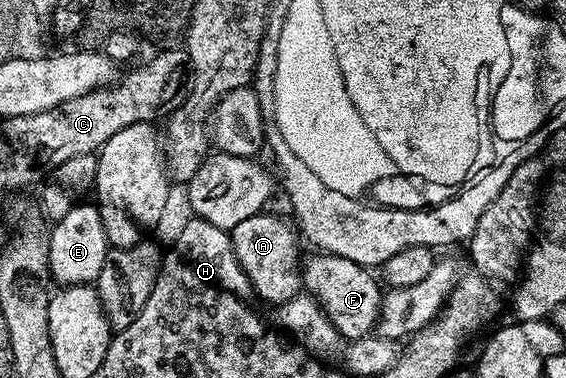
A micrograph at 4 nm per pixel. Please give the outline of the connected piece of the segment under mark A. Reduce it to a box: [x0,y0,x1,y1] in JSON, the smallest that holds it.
[230,210,302,306]

